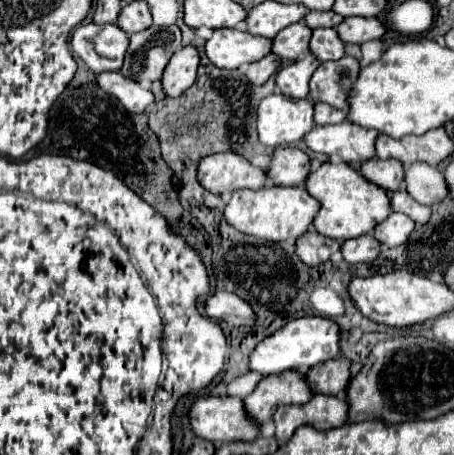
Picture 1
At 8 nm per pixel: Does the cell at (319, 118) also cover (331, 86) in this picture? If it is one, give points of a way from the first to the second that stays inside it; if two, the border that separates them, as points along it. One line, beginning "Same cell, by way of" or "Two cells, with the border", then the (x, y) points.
Two cells, with the border (313, 102), (323, 102), (329, 104), (332, 108), (337, 108), (338, 110), (343, 110), (345, 113), (347, 113)

